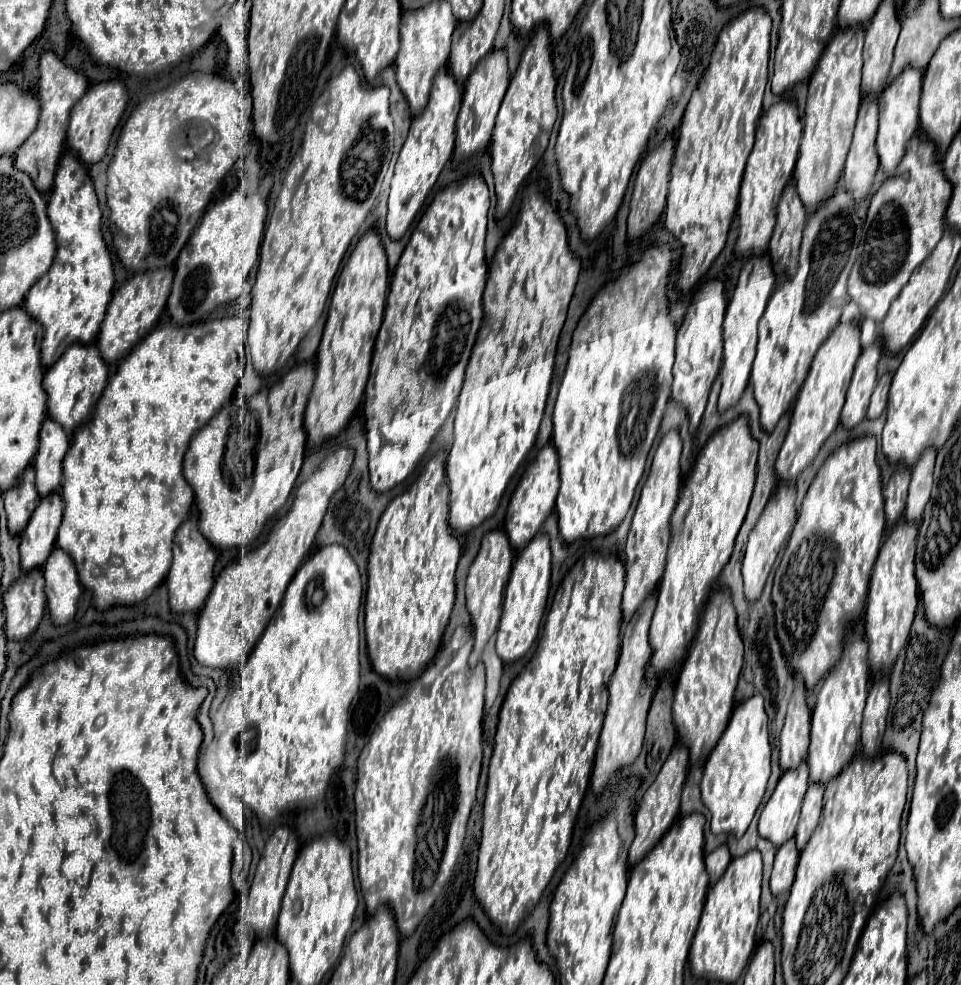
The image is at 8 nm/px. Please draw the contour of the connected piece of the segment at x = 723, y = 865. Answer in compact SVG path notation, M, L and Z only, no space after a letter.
M725 844L705 856L705 864L707 864L709 878L711 878L711 886L725 874L729 862L731 862L731 854L729 854L729 850L727 850Z

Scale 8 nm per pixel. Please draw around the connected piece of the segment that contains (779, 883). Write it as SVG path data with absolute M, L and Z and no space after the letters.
M795 840L785 842L779 846L775 856L775 866L771 872L771 892L773 896L779 896L781 892L789 892L795 882L795 868L799 862L799 850L795 846Z

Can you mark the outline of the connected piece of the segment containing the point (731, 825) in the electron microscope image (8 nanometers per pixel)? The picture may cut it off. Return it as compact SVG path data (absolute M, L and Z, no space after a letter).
M755 694L733 710L727 730L711 752L701 780L703 804L711 810L713 834L735 834L741 838L749 828L765 794L767 780L771 776L771 744L767 730L767 712L763 698Z

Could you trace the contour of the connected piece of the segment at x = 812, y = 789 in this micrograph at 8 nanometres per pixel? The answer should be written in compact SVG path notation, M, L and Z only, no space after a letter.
M817 782L809 784L809 790L805 794L805 800L803 800L803 810L801 810L797 834L795 834L799 850L805 848L805 844L809 842L811 834L815 832L815 828L819 824L821 810L823 810L823 792L825 792L823 784L817 784Z

